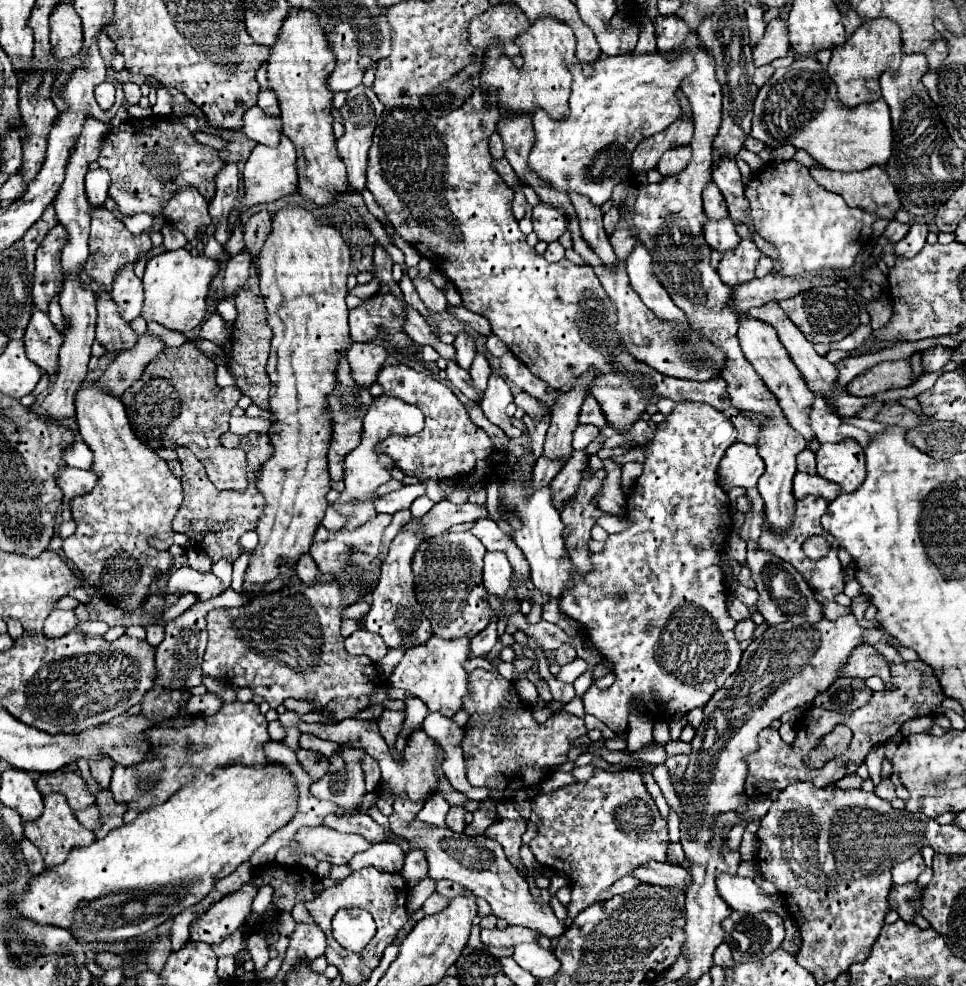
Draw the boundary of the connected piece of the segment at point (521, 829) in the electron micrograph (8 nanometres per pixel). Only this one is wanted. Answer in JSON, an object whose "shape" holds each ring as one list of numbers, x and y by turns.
{"shape":[[496,820,484,836,496,840,502,844,506,850,506,856,512,866,520,866,520,844,522,844,522,834,526,832,526,824,518,820]]}

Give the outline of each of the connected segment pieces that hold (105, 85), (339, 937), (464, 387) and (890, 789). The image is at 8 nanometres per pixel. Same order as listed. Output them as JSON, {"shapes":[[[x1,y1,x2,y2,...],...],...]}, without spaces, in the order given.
{"shapes":[[[102,82,96,86,96,102,100,104,102,110,110,110,116,100,116,88,112,82]],[[356,906,342,908,334,916,332,934,340,946,352,952,360,952,374,936,376,924,372,916]],[[448,360,448,368,446,368,446,374,448,374,448,380,464,394,468,396,470,400,476,400,478,394,476,394,476,388,472,386,472,378,466,370,462,370,456,360]],[[882,780,882,782,874,788,874,794,880,796,880,798,884,798,884,800,892,800,892,798,896,796,896,794,894,794,894,786,892,786,890,780]]]}

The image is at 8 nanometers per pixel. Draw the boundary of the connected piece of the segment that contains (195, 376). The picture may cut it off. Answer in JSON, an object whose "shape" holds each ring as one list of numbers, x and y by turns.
{"shape":[[186,340,178,348,164,348,120,400,126,406,134,434,146,446,152,450,176,450,178,446,186,446,204,462,206,474,218,490,244,492,244,488,248,488,246,452,240,448,228,450,218,442,218,438,228,430,230,408,236,406,240,396,242,394,236,386,220,388,216,392,214,362,196,350,192,340]]}

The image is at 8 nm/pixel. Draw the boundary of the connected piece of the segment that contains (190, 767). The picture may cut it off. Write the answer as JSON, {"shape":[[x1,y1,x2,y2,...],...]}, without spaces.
{"shape":[[230,702,212,716,198,716,188,726,172,728,150,728,146,730,150,740,150,756,146,756,144,772,130,772,130,768,114,764,110,790,116,802,140,804,140,808,152,808,164,804,184,784,194,780,198,772,210,772,224,768,232,762,246,766,264,768,268,758,264,756,264,744,270,742,268,722,254,702]]}

